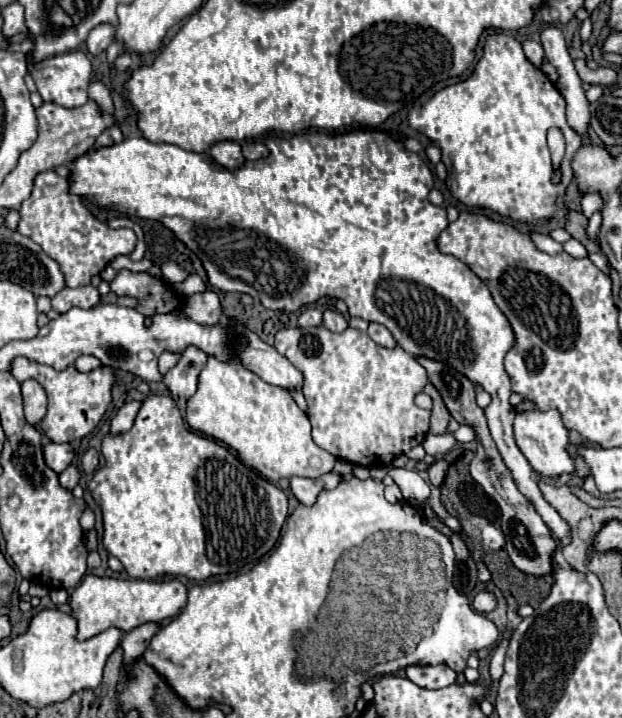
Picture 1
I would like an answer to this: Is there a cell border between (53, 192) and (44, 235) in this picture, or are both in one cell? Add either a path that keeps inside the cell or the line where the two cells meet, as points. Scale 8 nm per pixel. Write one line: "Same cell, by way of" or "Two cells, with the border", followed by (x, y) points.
Same cell, by way of (41, 212), (44, 231)

